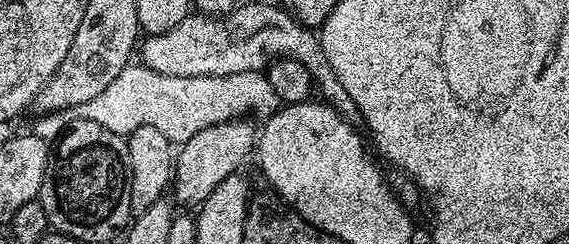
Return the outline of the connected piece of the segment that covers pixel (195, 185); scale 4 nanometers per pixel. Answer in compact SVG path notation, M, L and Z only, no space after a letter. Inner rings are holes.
M247 118L228 119L225 123L211 123L206 129L194 133L190 141L179 144L174 155L174 174L170 184L171 190L176 190L175 202L181 203L181 208L196 209L201 203L226 181L226 177L237 174L240 166L248 159L248 154L258 147L258 127Z

